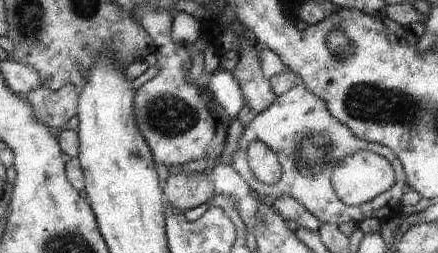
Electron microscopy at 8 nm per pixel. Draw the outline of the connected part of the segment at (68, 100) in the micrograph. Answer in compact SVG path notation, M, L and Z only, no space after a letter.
M65 85L59 90L41 87L22 94L21 98L31 104L39 122L57 132L77 114L79 91L71 85Z

